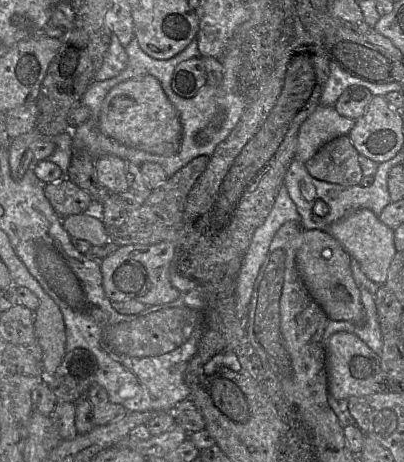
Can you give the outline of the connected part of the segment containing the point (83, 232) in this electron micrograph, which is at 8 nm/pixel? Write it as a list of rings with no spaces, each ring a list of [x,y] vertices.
[[[85,213],[62,218],[62,225],[71,237],[88,241],[92,246],[103,246],[109,241],[102,220]]]

